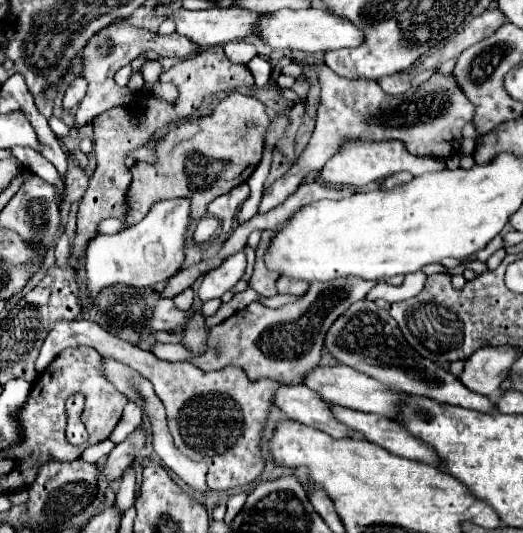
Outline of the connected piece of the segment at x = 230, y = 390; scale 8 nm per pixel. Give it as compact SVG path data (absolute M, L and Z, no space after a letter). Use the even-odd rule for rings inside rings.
M63 319L55 323L41 347L39 359L35 361L37 373L41 373L63 349L79 345L93 347L101 355L113 357L133 367L153 383L157 397L167 409L167 421L177 449L189 459L211 459L207 473L207 483L211 489L225 491L243 487L247 483L253 483L261 475L265 467L265 455L261 453L261 431L265 429L275 391L281 387L281 383L273 379L251 381L239 367L205 373L189 361L161 361L151 351L143 351L111 335L97 323L83 319Z

